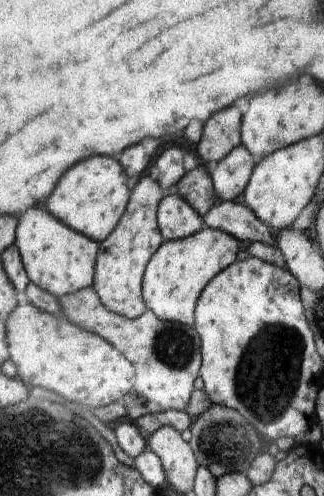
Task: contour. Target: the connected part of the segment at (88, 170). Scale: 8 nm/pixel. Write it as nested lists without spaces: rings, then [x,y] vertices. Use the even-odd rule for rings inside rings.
[[[93,156],[89,160],[81,160],[65,180],[61,180],[61,188],[49,196],[45,208],[69,228],[103,242],[115,230],[121,216],[125,214],[131,190],[127,186],[128,176],[123,166],[119,166],[113,158]]]

